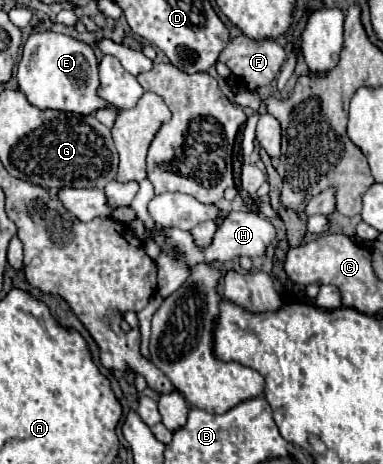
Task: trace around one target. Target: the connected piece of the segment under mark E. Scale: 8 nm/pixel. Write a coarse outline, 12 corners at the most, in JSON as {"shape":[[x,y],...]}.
{"shape":[[33,32],[19,90],[41,110],[105,108],[91,46]]}

